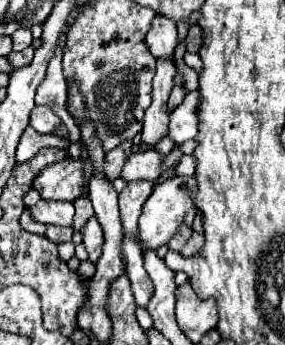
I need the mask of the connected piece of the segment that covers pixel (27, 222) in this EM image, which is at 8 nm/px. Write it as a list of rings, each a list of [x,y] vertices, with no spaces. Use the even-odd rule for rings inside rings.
[[[28,207],[25,208],[20,217],[20,224],[23,227],[23,229],[25,229],[26,231],[39,235],[43,235],[47,228],[45,224],[38,223],[33,220]]]

